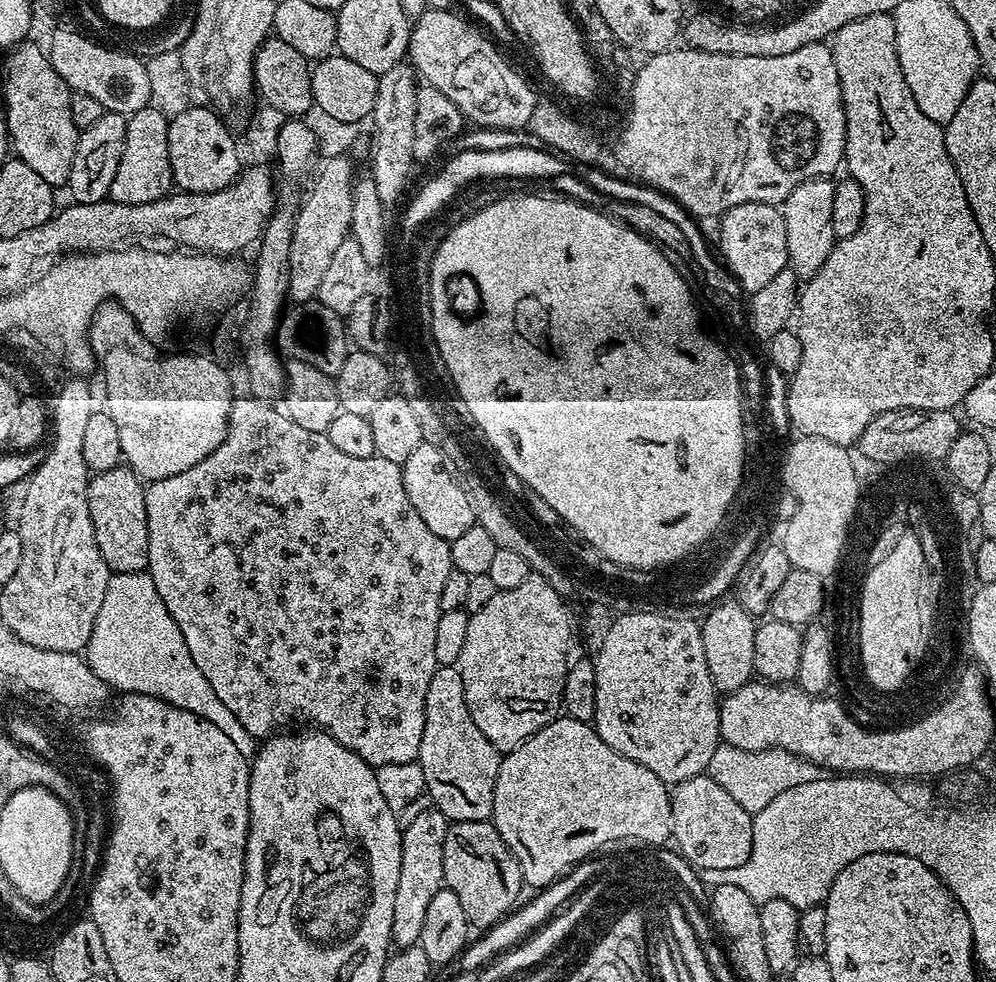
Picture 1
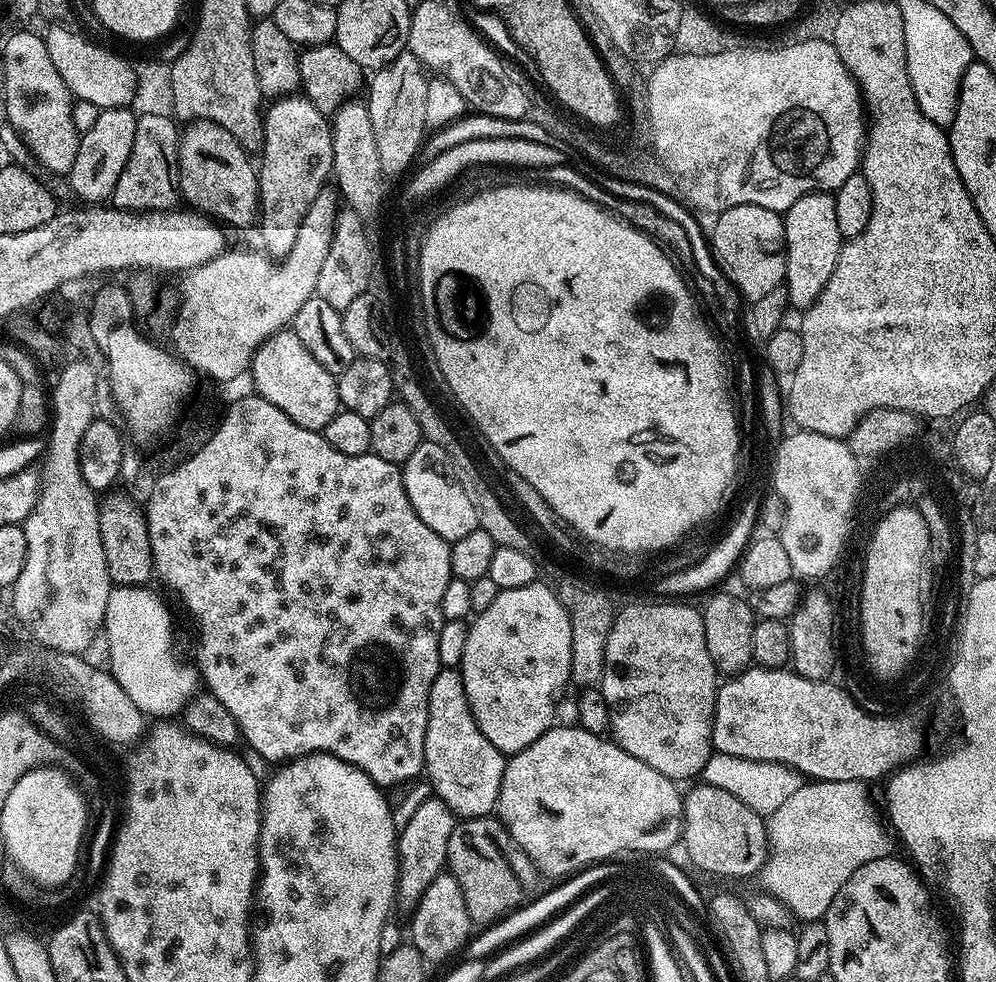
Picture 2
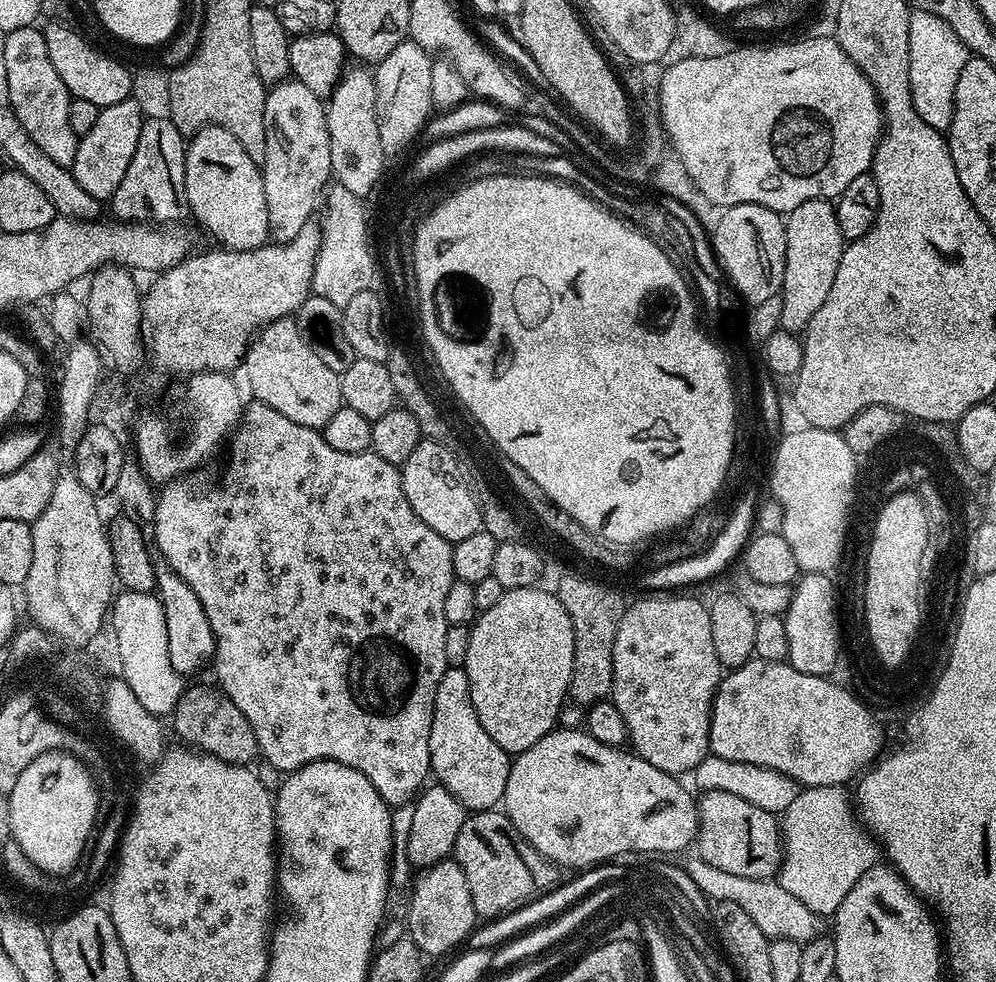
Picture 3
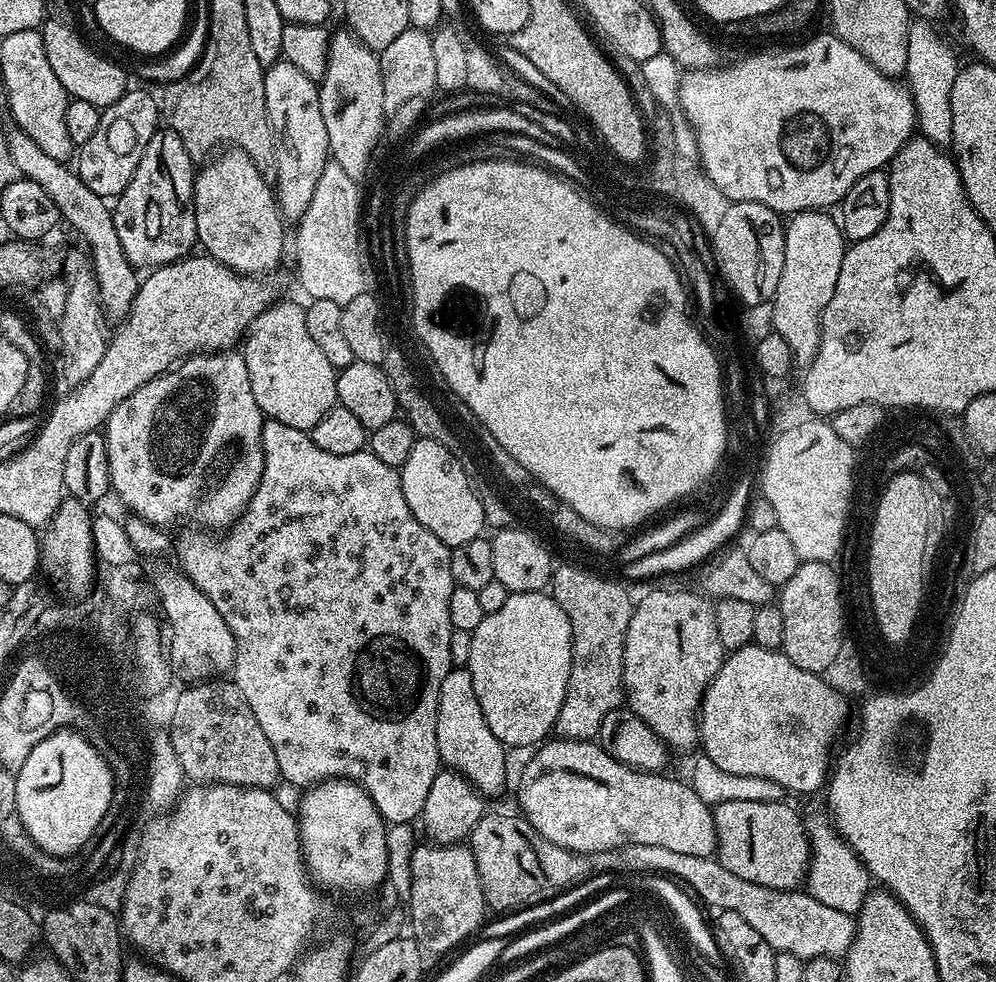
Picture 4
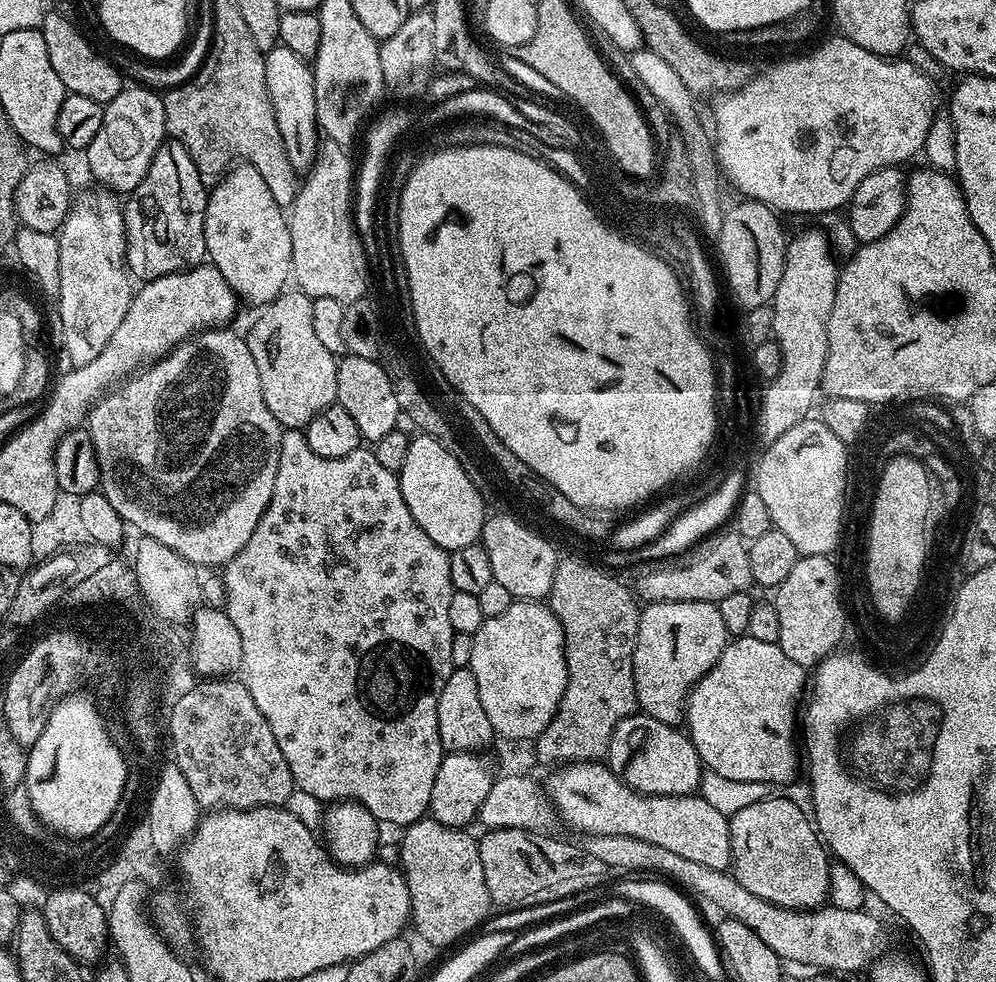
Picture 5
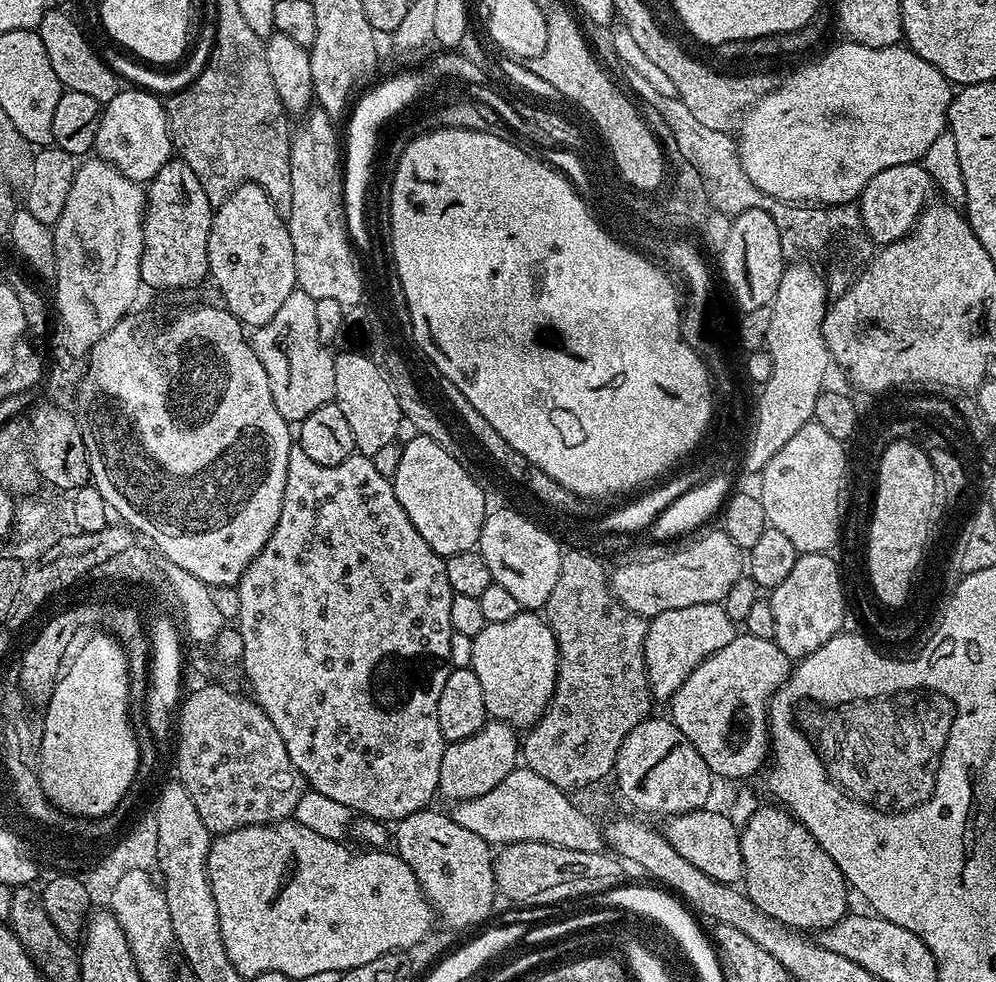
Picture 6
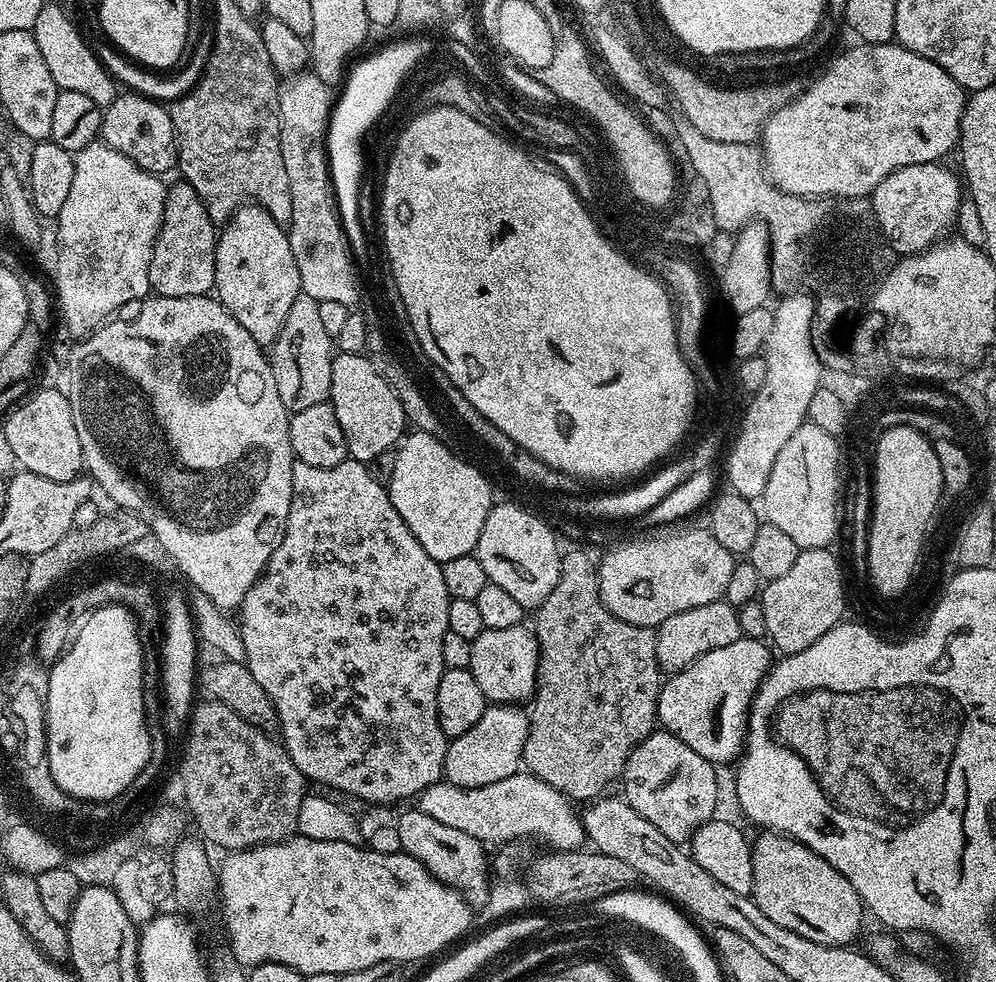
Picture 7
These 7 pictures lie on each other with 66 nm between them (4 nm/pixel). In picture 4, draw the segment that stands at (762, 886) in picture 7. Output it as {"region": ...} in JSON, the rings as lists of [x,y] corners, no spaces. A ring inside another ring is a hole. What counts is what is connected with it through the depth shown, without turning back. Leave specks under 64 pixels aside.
{"region":[[[779,800],[774,802],[722,802],[712,808],[712,817],[714,818],[714,830],[716,831],[716,851],[714,856],[726,870],[730,870],[731,873],[736,874],[739,878],[744,878],[747,882],[757,883],[758,886],[777,888],[780,891],[796,890],[805,883],[808,875],[808,861],[810,859],[808,833],[805,821],[800,821],[799,814],[788,805],[788,802],[781,802]]]}

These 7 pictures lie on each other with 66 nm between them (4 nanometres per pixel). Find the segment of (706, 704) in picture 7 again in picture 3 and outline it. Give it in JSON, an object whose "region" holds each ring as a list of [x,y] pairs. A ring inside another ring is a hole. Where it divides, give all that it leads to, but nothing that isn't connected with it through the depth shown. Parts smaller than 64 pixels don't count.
{"region":[[[751,659],[746,661],[741,668],[733,668],[721,679],[716,690],[716,698],[712,701],[712,721],[710,722],[710,742],[708,747],[711,755],[726,758],[730,762],[746,762],[754,766],[762,766],[770,770],[778,770],[795,780],[797,785],[817,788],[818,786],[844,786],[848,779],[859,777],[861,773],[872,767],[881,757],[880,740],[884,736],[885,725],[879,724],[872,717],[873,709],[856,692],[844,689],[842,685],[835,684],[835,679],[814,674],[802,674],[802,670],[794,670],[794,666],[787,662],[770,662],[769,660]]]}

